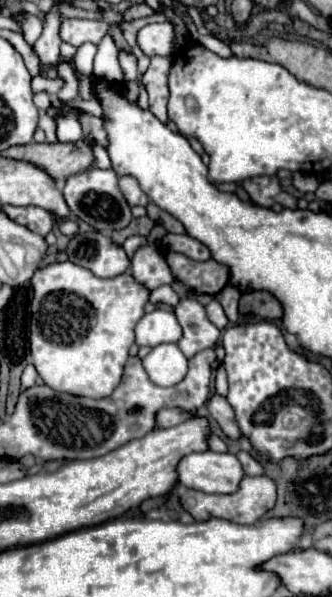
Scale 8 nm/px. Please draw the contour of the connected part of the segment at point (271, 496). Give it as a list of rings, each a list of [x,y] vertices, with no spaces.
[[[245,475],[241,479],[241,485],[237,489],[237,493],[207,495],[207,493],[199,493],[199,491],[193,491],[193,489],[185,489],[185,493],[181,493],[179,499],[181,499],[183,509],[189,511],[195,521],[205,521],[209,517],[219,517],[219,519],[227,519],[227,521],[233,521],[233,523],[241,523],[241,525],[253,525],[275,505],[275,497],[277,497],[275,483],[267,475],[257,475],[257,477]]]

